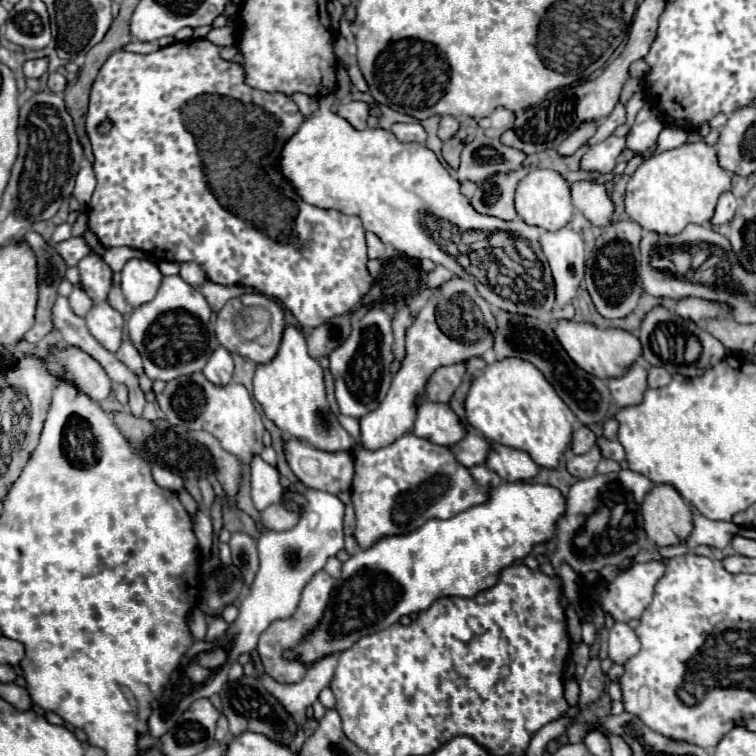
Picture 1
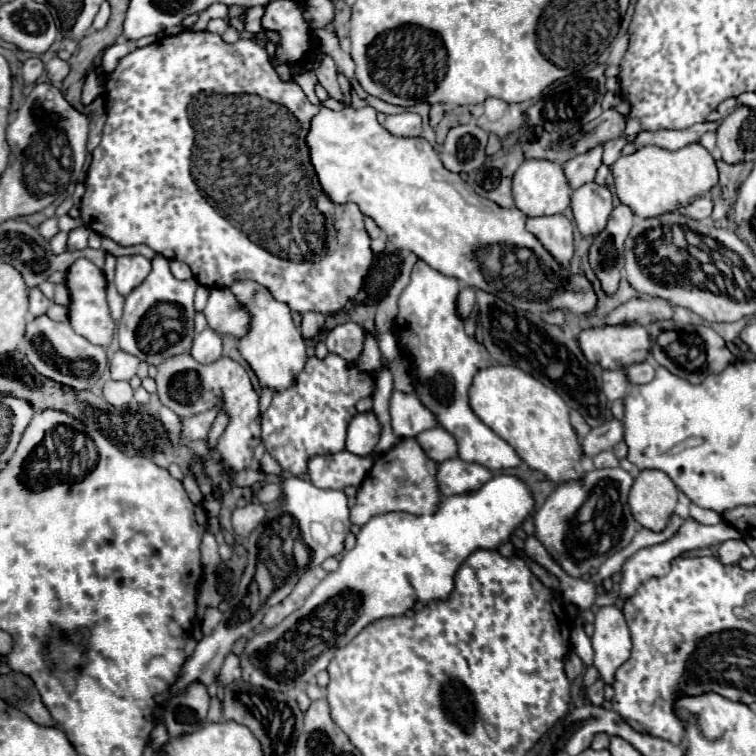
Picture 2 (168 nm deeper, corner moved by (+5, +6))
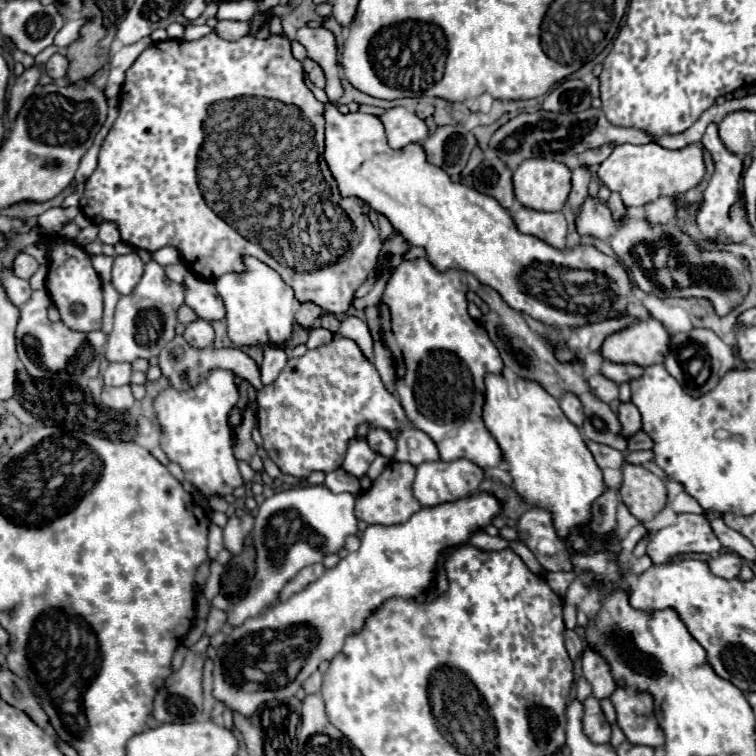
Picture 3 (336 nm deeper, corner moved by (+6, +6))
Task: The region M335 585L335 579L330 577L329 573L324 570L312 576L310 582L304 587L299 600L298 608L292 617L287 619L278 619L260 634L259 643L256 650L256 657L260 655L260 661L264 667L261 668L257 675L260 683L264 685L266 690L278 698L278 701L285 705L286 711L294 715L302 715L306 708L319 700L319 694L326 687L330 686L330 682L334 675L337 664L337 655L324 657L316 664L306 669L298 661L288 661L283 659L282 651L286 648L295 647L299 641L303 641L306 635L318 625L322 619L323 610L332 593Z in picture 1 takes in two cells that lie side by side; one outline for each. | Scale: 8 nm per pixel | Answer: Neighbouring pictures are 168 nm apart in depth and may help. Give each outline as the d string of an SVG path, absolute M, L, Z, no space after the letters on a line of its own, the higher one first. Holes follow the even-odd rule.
M324 570L318 571L304 587L298 608L296 612L294 612L294 615L292 615L292 617L287 617L287 619L278 619L274 621L262 634L260 634L255 655L256 657L260 655L260 661L262 661L262 665L264 665L261 671L270 674L273 679L281 683L298 683L298 681L302 681L302 678L306 676L307 673L306 667L303 667L298 661L283 659L281 654L283 649L298 645L299 641L303 641L306 635L318 625L320 619L322 619L323 610L326 609L334 585L335 579L330 577L329 573L326 573Z
M337 655L324 657L307 669L306 676L298 683L281 683L270 674L260 671L257 675L266 690L285 705L286 711L294 715L302 715L306 708L319 700L319 694L330 682L336 669Z

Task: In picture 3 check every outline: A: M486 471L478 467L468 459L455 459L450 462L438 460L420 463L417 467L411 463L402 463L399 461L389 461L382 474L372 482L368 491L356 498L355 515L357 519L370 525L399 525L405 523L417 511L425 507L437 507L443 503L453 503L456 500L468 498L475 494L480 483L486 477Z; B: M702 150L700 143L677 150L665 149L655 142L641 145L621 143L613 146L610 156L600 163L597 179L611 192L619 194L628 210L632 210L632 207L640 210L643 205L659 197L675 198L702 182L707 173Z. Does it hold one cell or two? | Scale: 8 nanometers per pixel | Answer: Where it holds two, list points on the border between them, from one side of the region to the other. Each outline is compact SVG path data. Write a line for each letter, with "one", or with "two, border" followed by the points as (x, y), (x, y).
A: two, border (416, 467), (415, 476), (411, 484), (411, 493), (423, 507)
B: one

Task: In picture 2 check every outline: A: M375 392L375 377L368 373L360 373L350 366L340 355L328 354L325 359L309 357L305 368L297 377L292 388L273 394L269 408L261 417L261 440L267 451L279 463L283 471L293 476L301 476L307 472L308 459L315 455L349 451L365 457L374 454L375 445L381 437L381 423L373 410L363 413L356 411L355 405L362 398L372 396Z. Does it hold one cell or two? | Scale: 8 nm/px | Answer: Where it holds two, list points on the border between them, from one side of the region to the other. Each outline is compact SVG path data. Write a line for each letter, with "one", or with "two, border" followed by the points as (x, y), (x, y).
A: two, border (357, 412), (347, 425), (345, 435), (346, 449)

